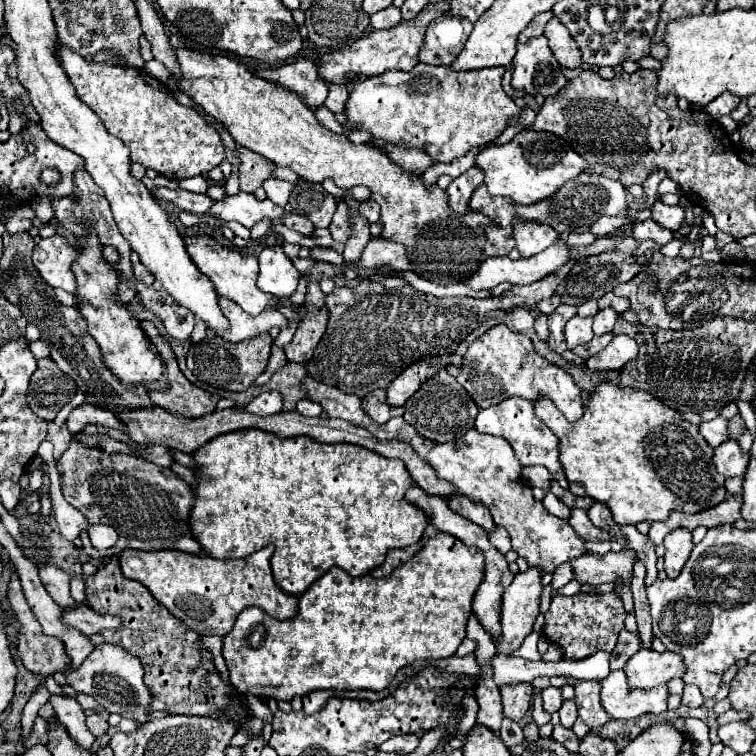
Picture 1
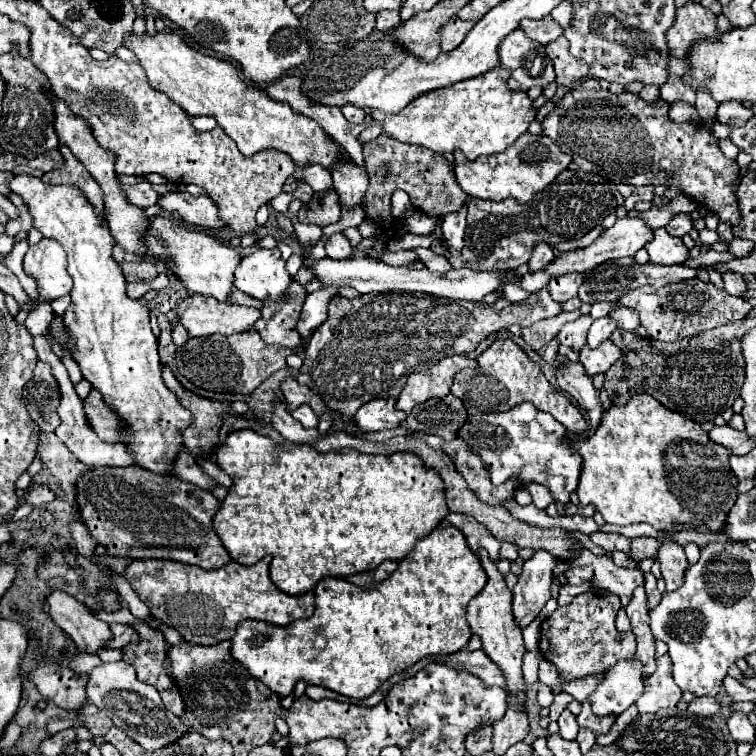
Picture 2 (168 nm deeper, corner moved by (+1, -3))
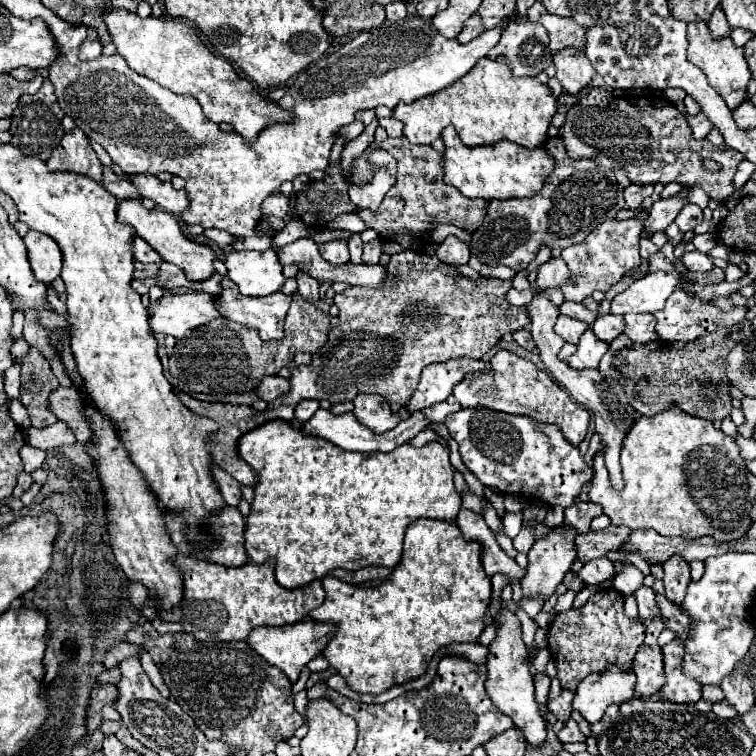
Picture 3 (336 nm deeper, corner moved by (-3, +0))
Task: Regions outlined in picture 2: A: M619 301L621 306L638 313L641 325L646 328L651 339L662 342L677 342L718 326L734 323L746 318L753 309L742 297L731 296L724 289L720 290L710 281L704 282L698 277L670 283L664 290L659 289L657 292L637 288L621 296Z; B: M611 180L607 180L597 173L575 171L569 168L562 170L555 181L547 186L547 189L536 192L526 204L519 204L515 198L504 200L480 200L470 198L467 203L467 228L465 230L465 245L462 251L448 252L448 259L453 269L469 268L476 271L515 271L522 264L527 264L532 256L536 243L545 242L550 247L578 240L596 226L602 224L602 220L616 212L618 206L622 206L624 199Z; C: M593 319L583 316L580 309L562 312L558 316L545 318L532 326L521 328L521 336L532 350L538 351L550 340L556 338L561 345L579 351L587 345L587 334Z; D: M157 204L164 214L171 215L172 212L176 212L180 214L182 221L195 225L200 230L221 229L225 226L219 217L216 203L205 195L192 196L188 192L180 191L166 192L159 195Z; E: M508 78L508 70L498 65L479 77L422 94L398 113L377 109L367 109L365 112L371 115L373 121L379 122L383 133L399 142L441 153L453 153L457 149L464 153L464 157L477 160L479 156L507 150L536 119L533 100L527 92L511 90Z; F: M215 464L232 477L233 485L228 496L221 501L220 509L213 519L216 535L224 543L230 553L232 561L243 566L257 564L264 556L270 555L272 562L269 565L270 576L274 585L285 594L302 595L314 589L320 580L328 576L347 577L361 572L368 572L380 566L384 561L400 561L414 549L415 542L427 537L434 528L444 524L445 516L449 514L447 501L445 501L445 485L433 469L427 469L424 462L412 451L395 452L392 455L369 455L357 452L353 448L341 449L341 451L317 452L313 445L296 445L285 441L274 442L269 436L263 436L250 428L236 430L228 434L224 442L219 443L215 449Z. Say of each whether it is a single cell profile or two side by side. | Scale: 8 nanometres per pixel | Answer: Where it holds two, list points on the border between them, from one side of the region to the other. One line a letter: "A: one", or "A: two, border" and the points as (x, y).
A: one
B: one
C: two, border (582, 315), (567, 321), (557, 331), (556, 337)
D: one
E: one
F: one

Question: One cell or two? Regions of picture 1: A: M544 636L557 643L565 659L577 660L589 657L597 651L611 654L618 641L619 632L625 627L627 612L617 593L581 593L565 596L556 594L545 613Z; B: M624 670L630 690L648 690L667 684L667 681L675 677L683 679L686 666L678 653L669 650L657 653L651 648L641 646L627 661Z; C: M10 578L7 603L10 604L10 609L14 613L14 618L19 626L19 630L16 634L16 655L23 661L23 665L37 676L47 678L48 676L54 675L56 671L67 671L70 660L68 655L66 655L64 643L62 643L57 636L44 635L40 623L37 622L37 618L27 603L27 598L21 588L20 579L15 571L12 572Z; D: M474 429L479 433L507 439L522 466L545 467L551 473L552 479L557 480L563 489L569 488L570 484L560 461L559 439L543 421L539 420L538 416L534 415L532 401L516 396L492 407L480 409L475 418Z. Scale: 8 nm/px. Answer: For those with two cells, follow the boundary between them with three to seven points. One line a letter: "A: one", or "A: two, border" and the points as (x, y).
A: one
B: one
C: one
D: one

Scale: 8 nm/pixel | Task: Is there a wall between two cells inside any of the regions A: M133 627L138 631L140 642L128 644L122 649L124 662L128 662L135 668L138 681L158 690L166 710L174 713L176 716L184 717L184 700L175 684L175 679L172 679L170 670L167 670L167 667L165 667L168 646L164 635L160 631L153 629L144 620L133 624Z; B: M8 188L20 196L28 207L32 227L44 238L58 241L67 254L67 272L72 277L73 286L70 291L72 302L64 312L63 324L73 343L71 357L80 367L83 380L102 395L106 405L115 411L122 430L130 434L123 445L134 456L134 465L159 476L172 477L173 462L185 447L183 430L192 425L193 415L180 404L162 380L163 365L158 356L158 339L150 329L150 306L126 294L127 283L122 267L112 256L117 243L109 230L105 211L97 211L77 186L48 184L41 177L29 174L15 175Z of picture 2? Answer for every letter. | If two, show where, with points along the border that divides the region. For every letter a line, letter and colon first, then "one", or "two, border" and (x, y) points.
A: one
B: one

